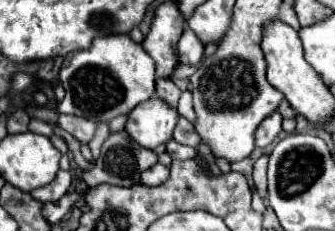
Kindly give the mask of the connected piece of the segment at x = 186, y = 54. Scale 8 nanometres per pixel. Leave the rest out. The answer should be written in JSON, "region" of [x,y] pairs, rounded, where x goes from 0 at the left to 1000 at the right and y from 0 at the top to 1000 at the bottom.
{"region":[[[549,126],[537,177],[531,177],[531,255],[549,281],[597,281],[609,238],[609,195],[579,152],[579,134]]]}

